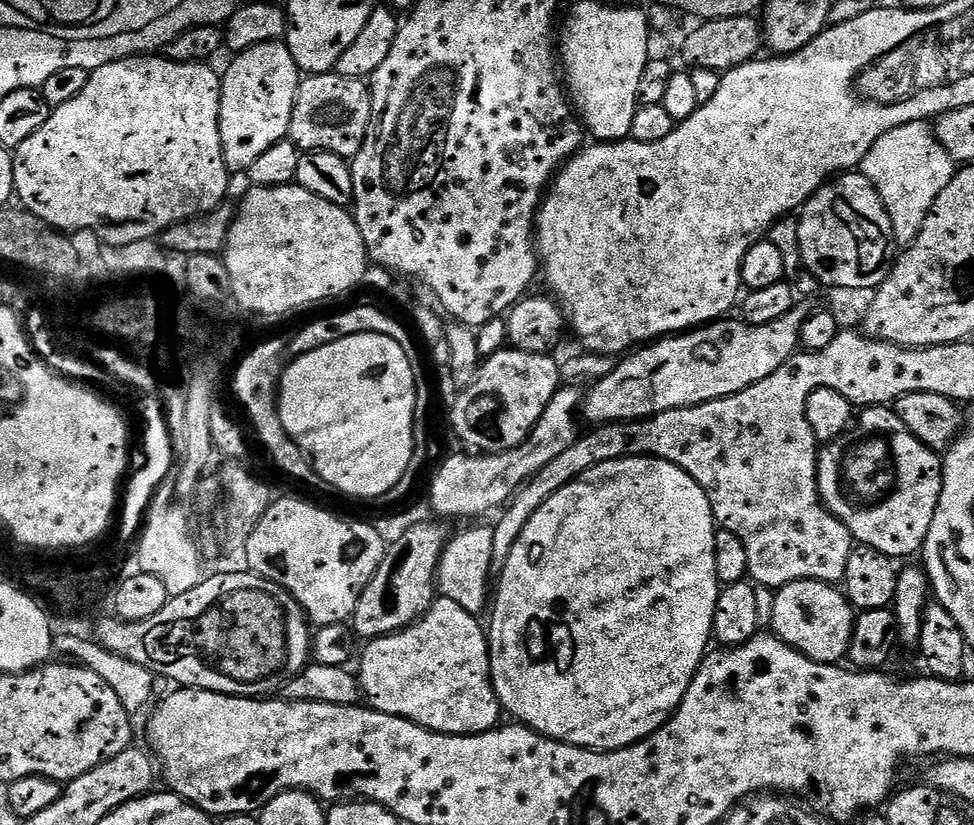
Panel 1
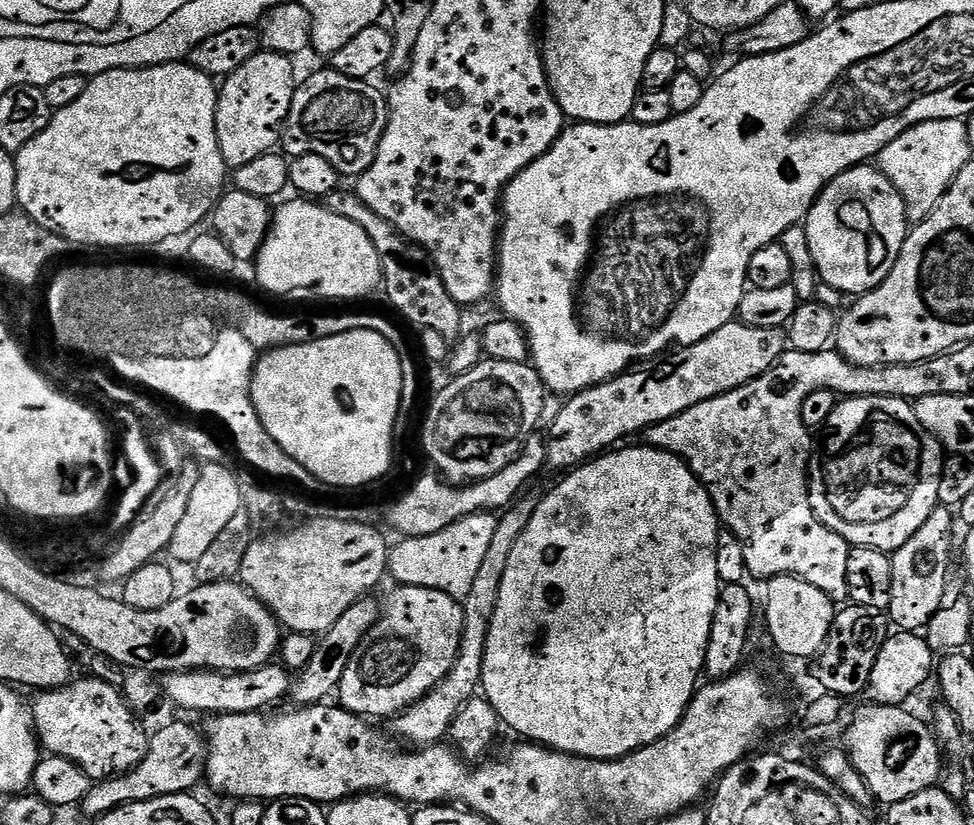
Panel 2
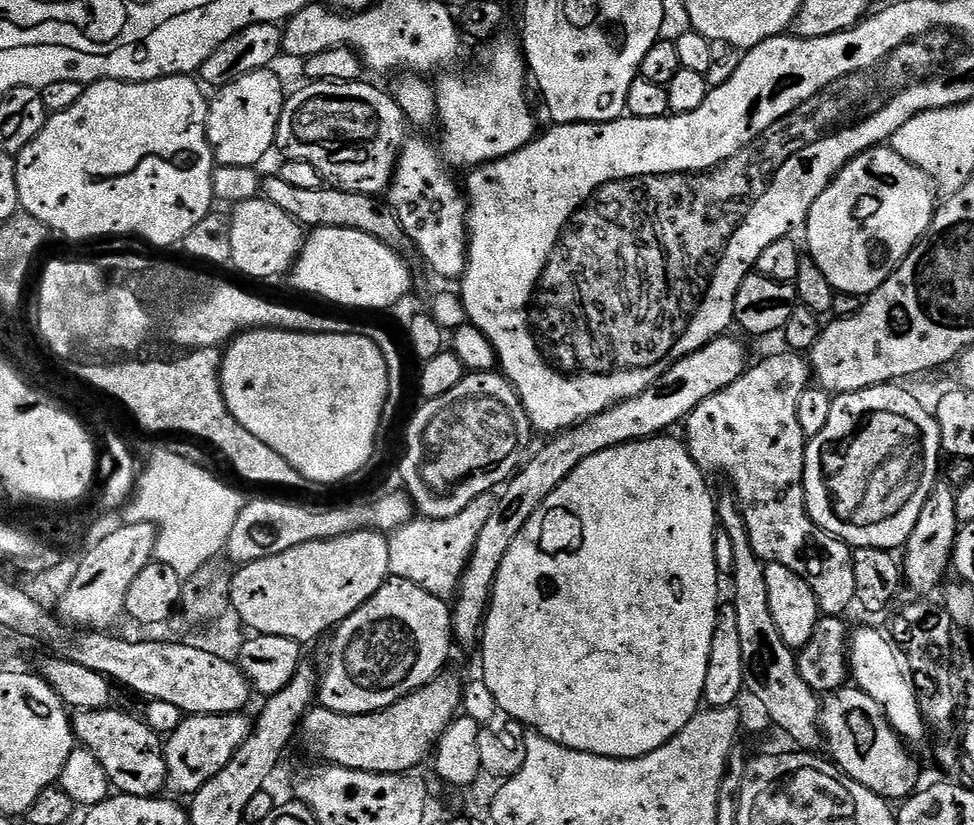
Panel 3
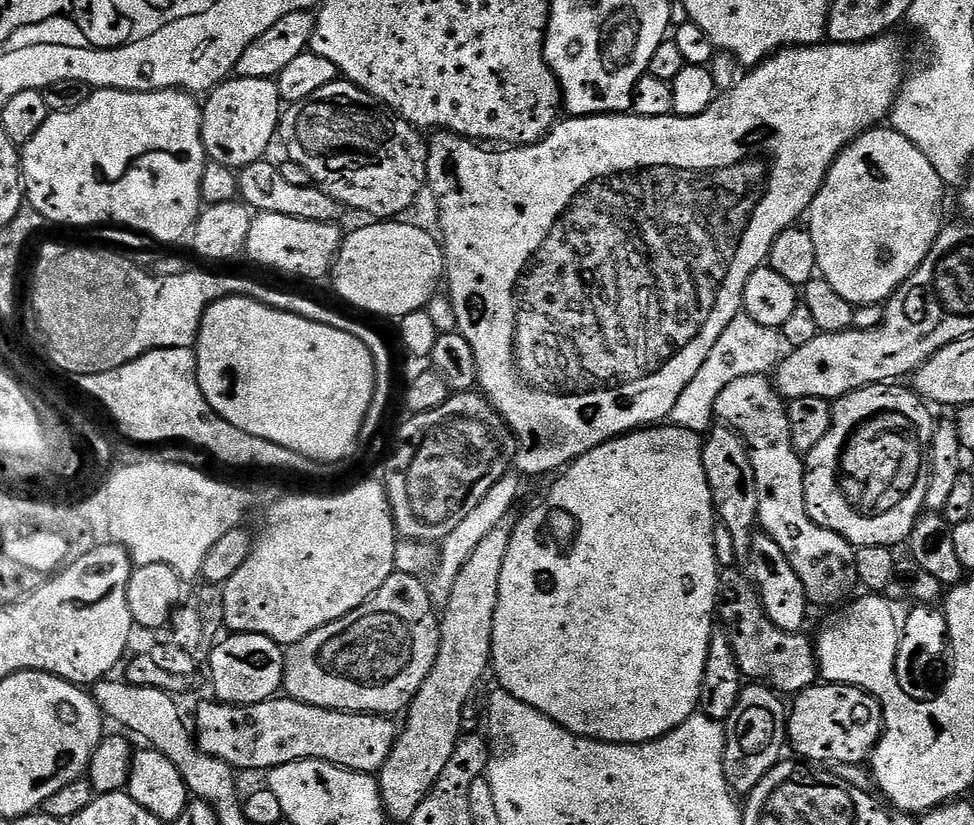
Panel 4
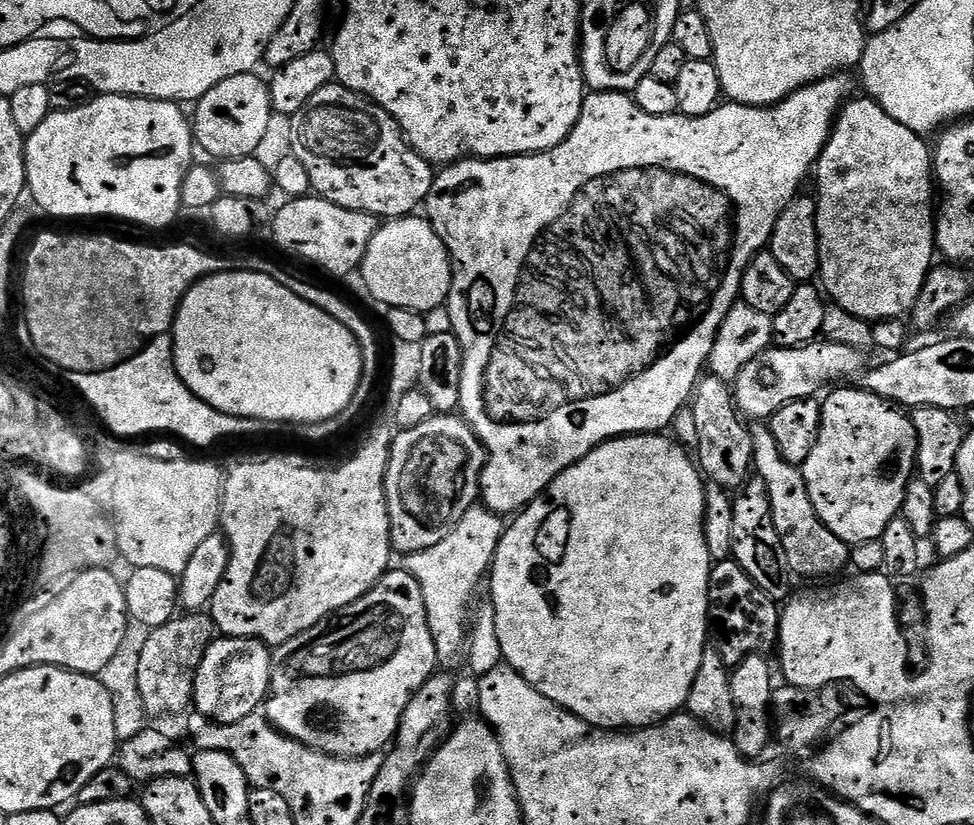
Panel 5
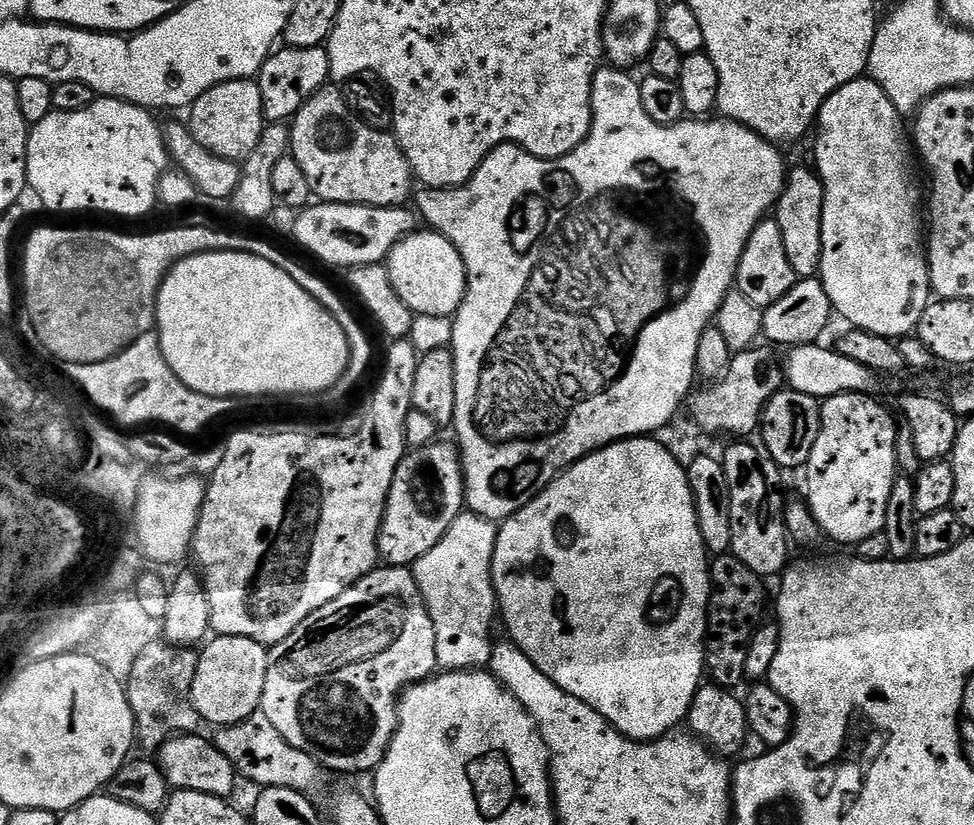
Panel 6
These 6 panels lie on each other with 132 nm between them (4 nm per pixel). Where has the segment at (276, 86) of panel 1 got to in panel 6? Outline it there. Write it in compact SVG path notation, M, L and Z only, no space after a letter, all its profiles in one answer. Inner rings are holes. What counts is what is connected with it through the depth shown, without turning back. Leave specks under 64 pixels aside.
M255 79L231 80L219 84L202 94L190 105L190 131L194 139L215 156L227 160L243 161L258 146L260 136L266 127L262 110L262 94Z

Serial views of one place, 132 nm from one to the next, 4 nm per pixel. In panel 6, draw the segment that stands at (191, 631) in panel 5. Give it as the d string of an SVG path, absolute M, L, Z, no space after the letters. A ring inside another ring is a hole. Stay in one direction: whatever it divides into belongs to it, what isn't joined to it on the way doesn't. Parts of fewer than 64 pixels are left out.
M157 638L134 658L134 666L126 681L128 701L136 719L136 738L139 747L159 750L167 740L175 736L196 734L202 721L192 704L194 674L198 670L200 652L196 648L177 648Z

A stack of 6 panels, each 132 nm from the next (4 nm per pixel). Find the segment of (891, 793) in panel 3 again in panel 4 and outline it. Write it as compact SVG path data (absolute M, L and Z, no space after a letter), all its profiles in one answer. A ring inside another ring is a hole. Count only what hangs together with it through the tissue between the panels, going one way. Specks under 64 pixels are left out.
M817 682L811 684L806 690L795 693L794 699L796 700L787 709L787 743L792 746L793 750L797 752L795 755L804 762L820 762L816 760L825 760L825 765L835 766L838 764L846 764L849 766L855 766L860 764L871 757L872 752L876 749L877 744L880 742L880 733L884 731L884 709L880 707L880 701L875 696L865 692L863 688L856 688L852 684L834 684L831 682Z

